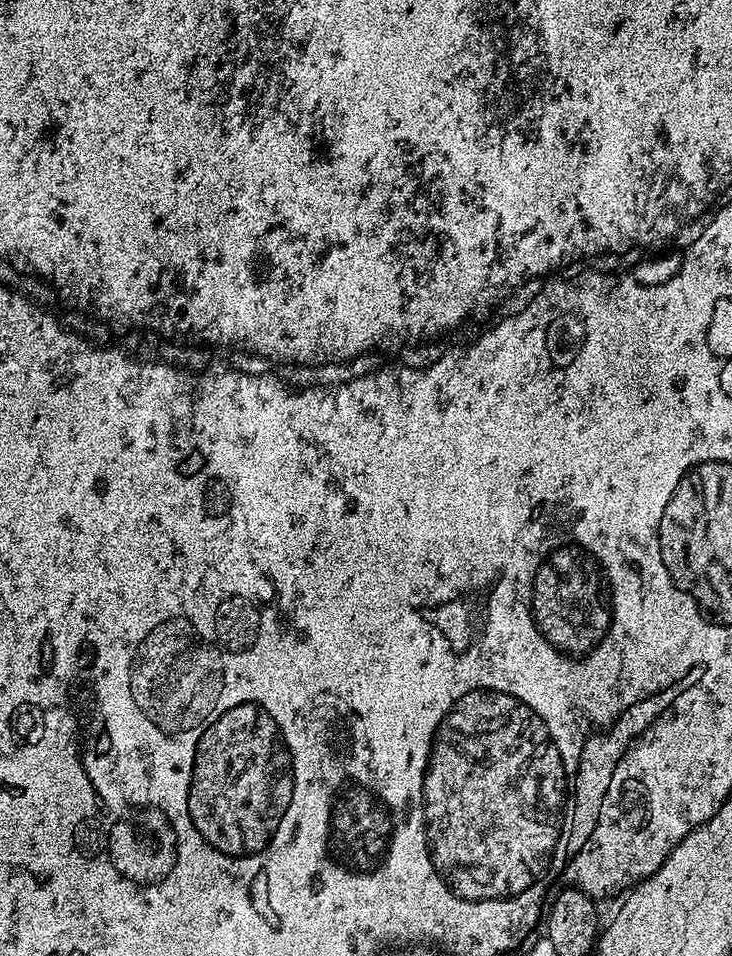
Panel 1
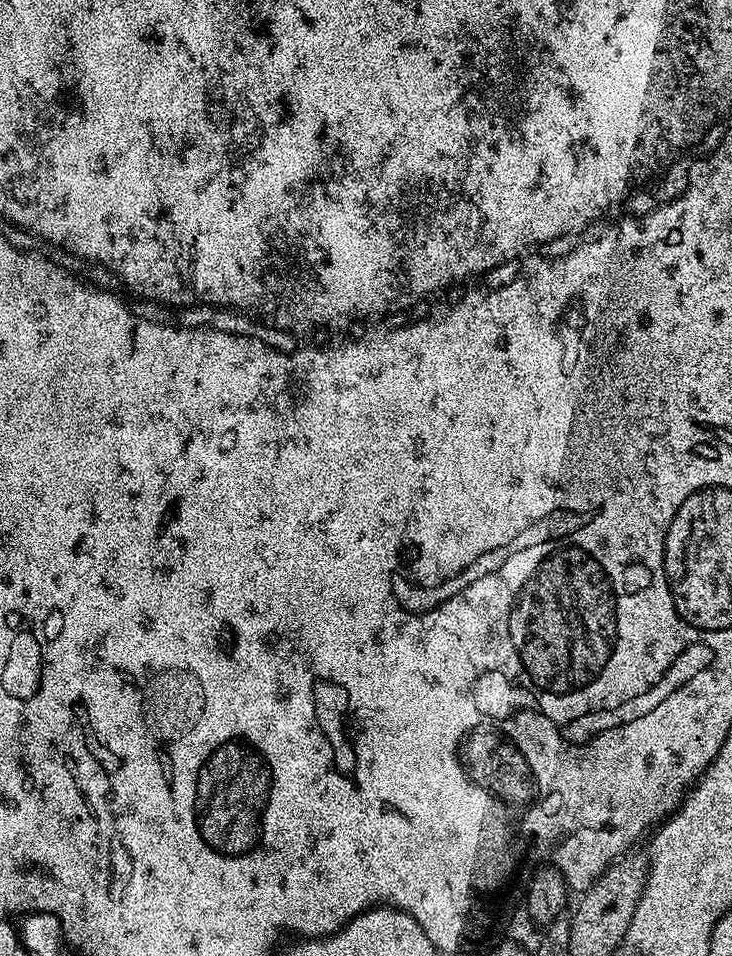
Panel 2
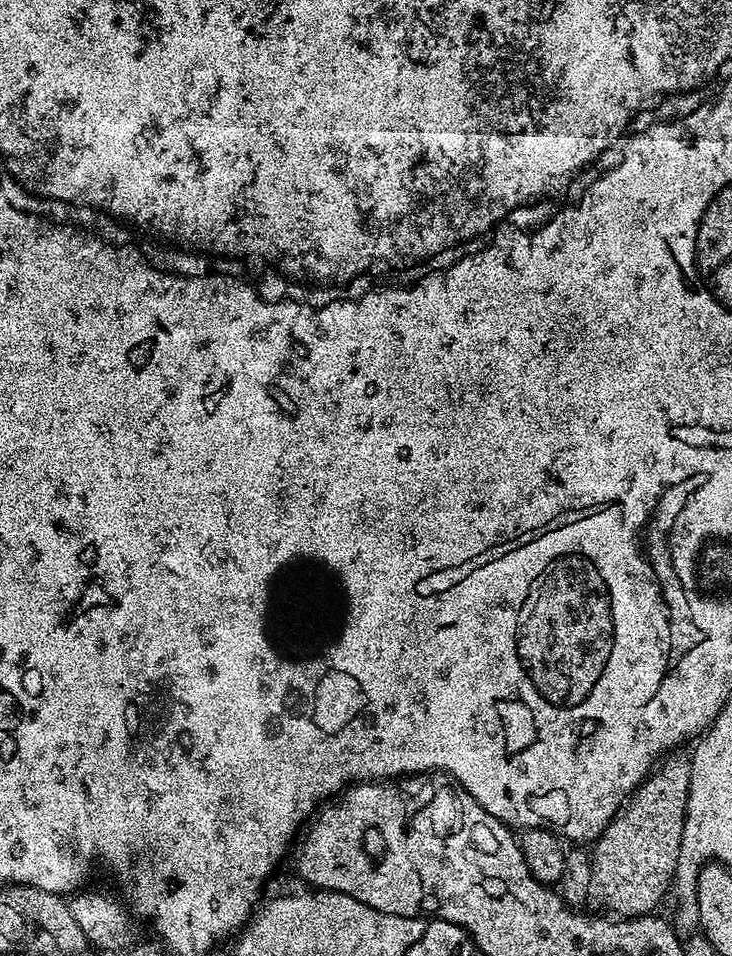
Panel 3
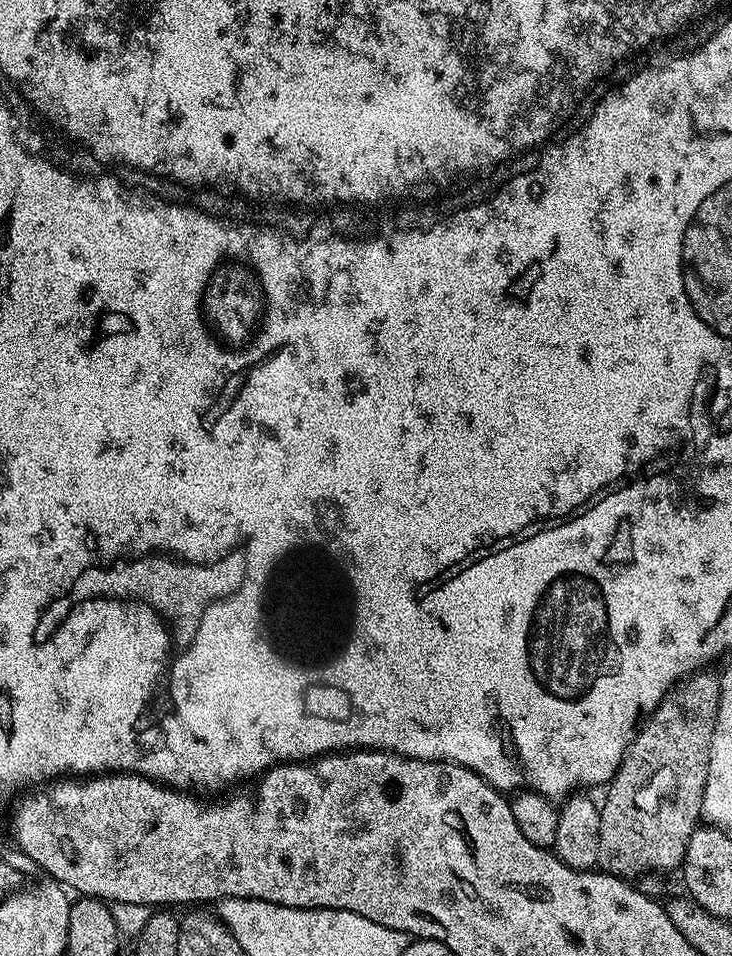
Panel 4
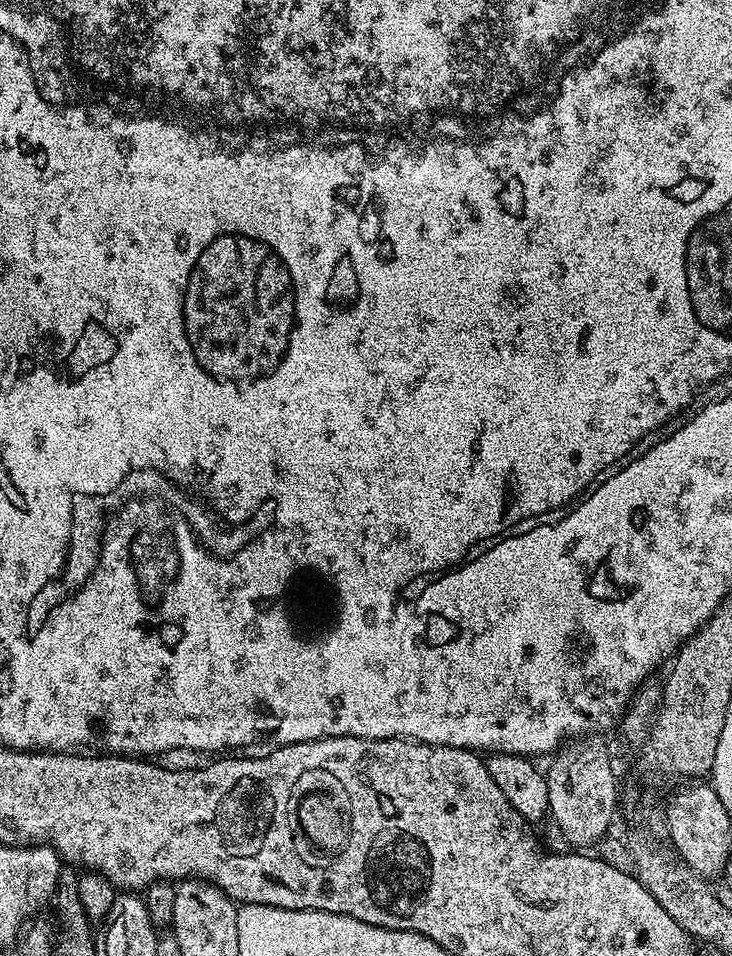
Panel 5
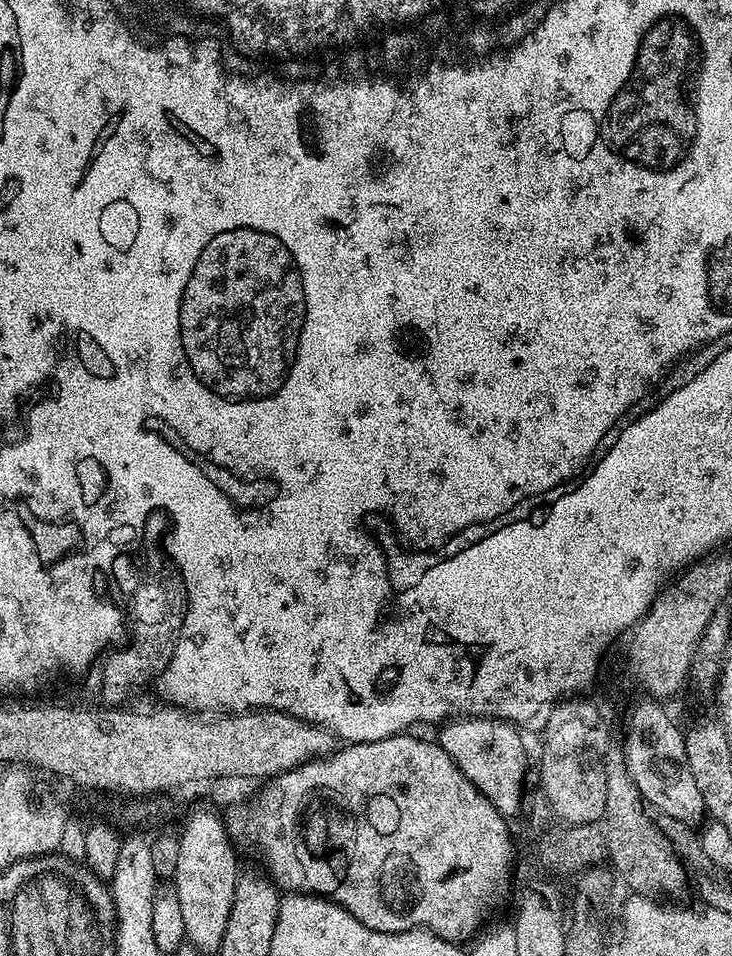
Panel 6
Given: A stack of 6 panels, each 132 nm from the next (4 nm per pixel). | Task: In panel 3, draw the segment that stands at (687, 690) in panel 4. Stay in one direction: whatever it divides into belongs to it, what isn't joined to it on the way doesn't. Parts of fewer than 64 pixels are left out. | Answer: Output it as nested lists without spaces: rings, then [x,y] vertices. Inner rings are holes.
[[[665,759],[660,767],[657,767],[649,776],[639,784],[634,795],[625,803],[624,807],[616,813],[615,819],[612,820],[607,830],[596,841],[590,852],[591,862],[591,878],[588,899],[592,904],[596,904],[603,911],[620,918],[631,918],[633,916],[651,915],[656,906],[661,902],[666,890],[671,889],[673,885],[678,864],[678,852],[682,846],[682,826],[684,825],[684,811],[686,810],[686,802],[688,801],[688,791],[690,790],[690,778],[692,777],[692,765],[687,759],[684,760],[668,760]]]

